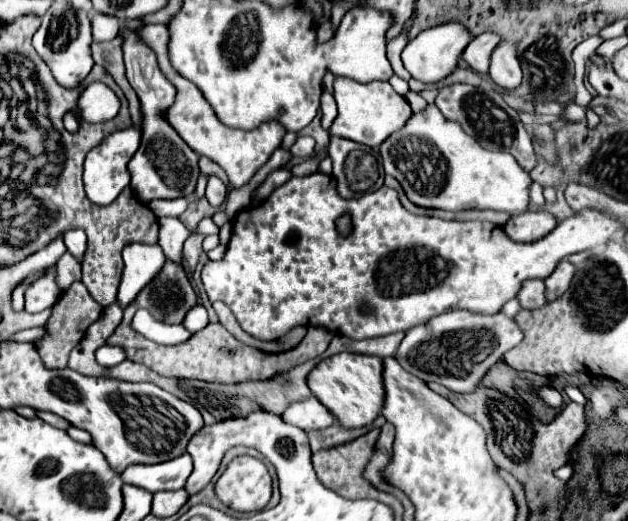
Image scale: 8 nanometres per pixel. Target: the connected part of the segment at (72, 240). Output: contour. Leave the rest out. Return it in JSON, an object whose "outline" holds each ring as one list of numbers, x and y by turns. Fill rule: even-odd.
{"outline":[[71,229,71,231,67,231,63,235,63,239,65,239,67,251,71,251,71,255,75,255,77,259,81,259,83,251,85,251,85,243,87,243,85,231,83,229]]}

